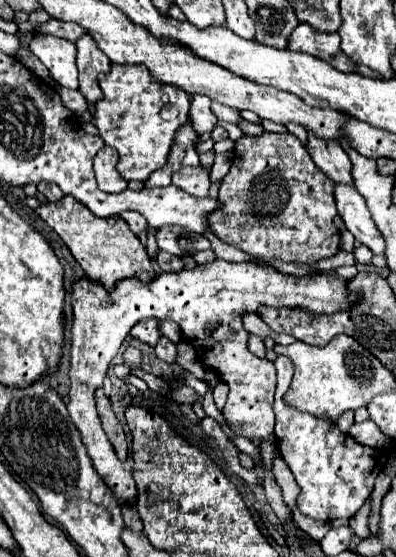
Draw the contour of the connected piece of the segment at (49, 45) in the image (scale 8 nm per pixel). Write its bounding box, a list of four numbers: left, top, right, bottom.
[30,35,78,89]

